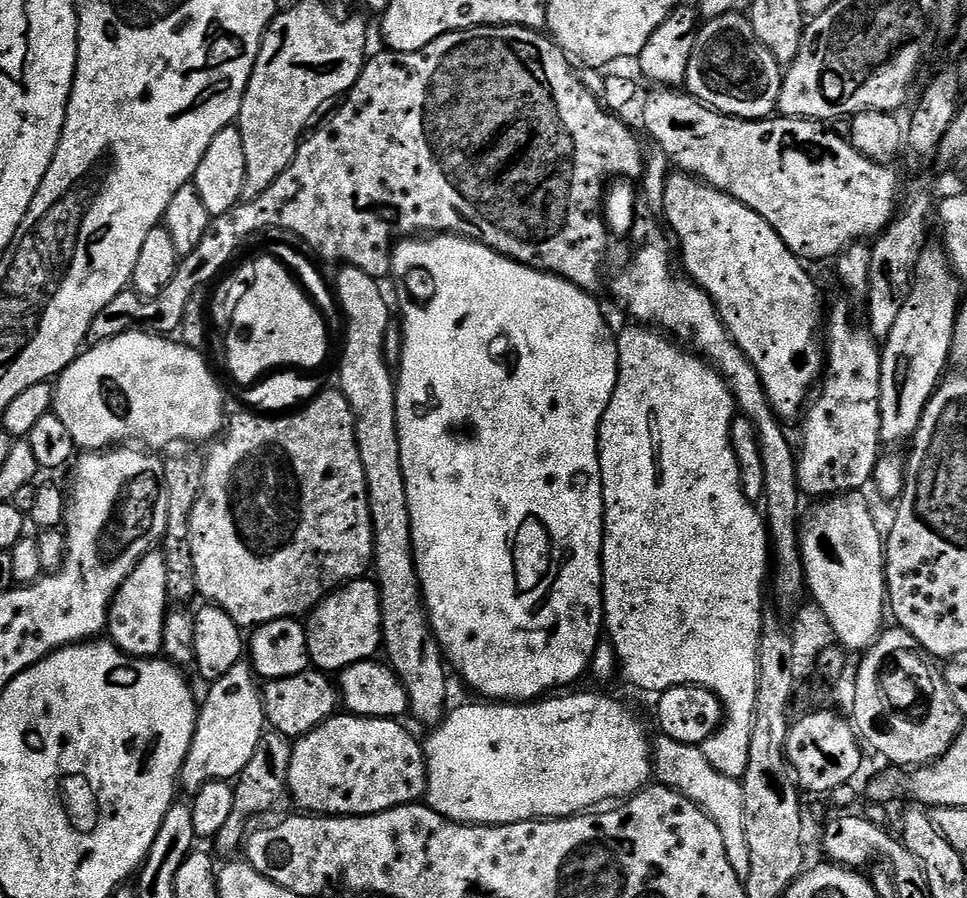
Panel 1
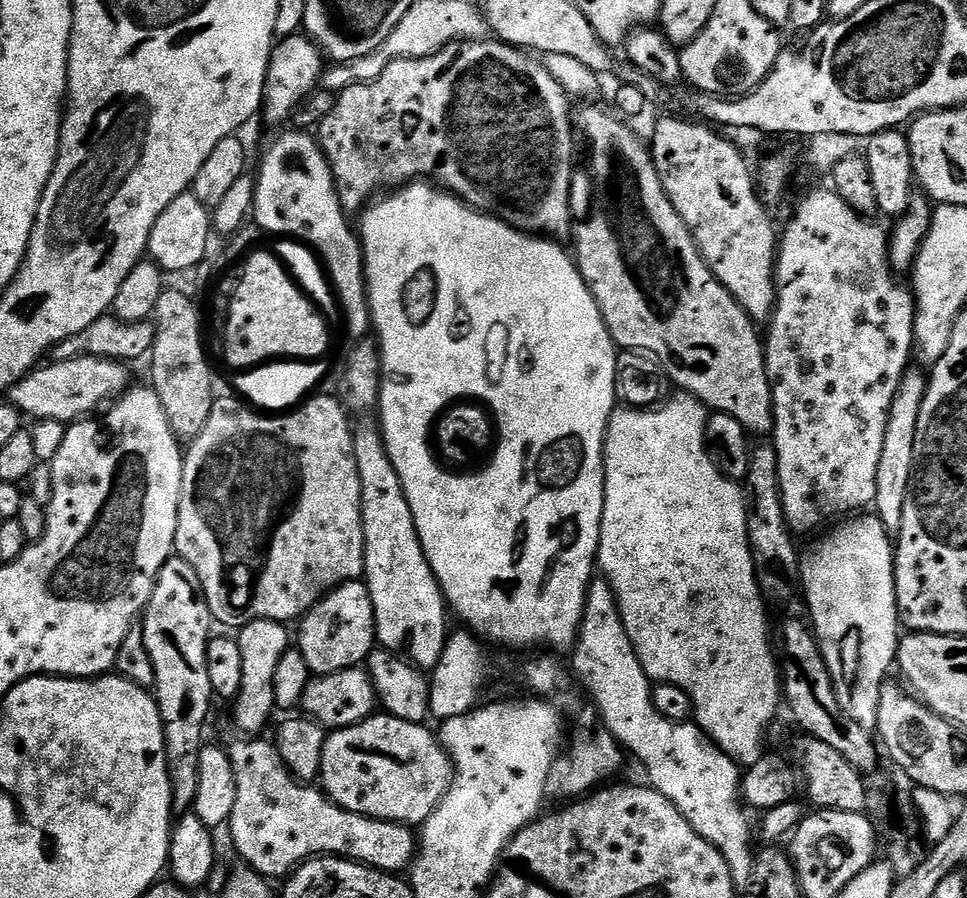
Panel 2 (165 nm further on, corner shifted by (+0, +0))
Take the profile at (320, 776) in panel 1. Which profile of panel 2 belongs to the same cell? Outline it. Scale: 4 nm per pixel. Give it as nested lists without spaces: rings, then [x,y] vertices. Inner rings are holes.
[[[373,714],[354,726],[337,728],[325,735],[318,784],[324,795],[329,796],[339,808],[375,820],[423,826],[447,794],[453,775],[452,759],[433,729],[431,732],[424,724],[406,722],[397,716]]]

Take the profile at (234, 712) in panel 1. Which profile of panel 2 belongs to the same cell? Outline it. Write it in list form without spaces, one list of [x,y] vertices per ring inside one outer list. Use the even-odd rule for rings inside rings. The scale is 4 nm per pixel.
[[[255,620],[239,629],[238,639],[242,650],[242,686],[236,699],[231,701],[232,720],[244,734],[260,734],[264,723],[271,718],[276,708],[274,698],[274,670],[282,660],[282,654],[290,651],[288,631],[285,625],[273,620]]]

